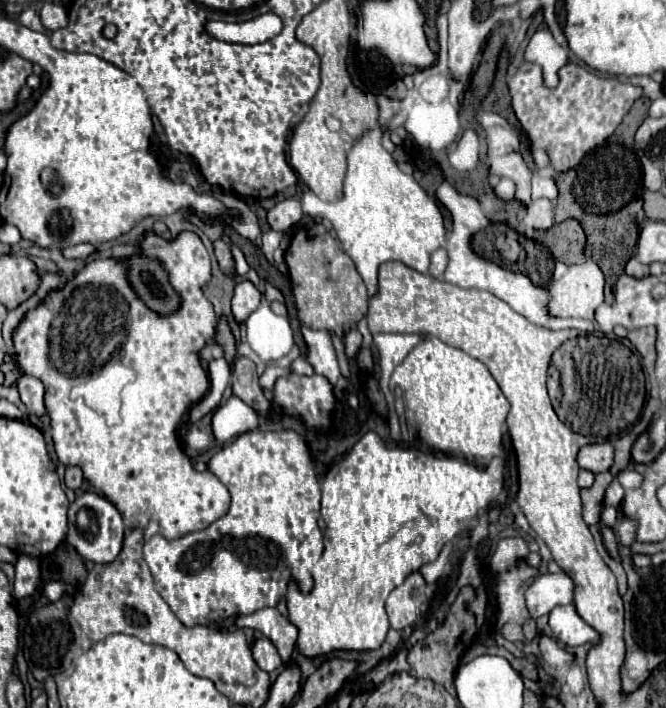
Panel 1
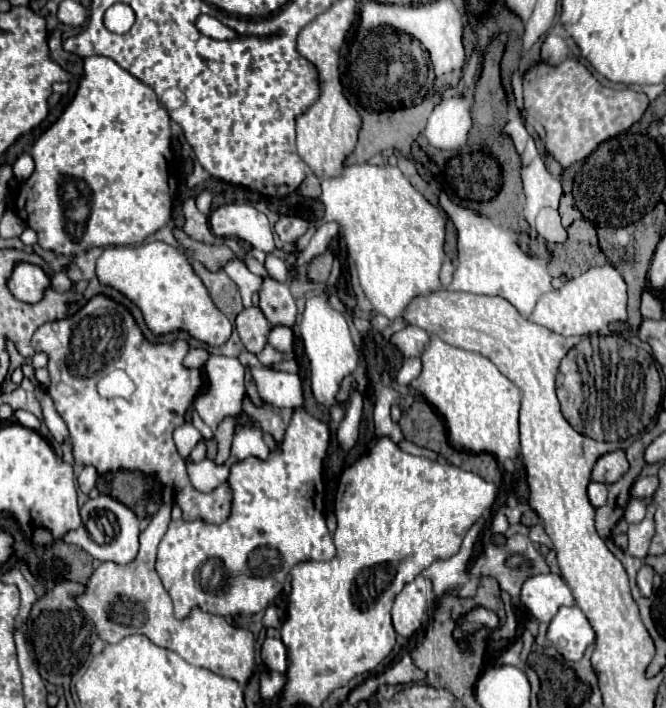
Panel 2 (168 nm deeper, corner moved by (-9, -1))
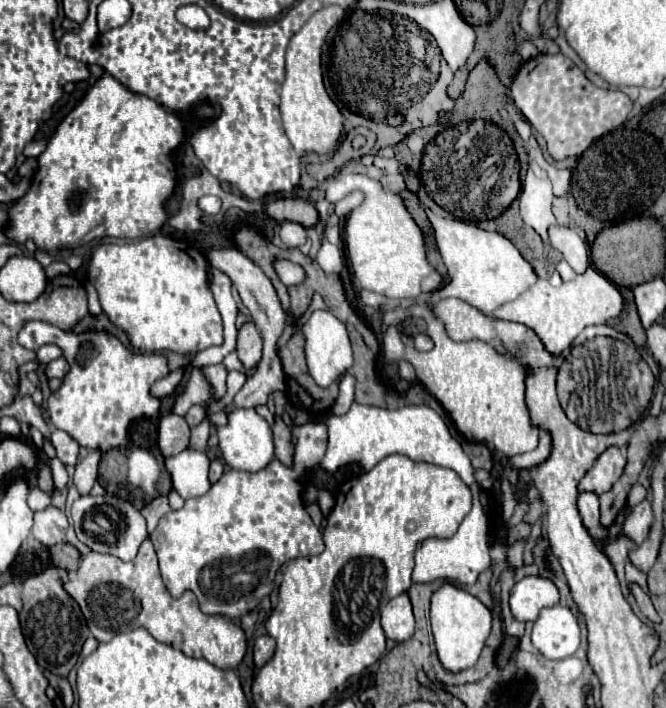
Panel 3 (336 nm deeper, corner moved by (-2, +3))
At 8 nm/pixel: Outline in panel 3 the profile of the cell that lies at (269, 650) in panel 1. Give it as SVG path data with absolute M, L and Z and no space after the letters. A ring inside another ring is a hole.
M259 636L255 640L253 652L255 652L255 666L263 668L271 660L271 656L275 652L275 640L271 636Z

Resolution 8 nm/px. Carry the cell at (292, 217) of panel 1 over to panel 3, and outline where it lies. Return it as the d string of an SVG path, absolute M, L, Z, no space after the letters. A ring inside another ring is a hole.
M283 222L279 230L281 242L289 248L299 248L305 242L305 228L297 222Z

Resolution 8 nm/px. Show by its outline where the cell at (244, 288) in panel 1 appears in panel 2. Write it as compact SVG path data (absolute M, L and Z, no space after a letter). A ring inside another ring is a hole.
M252 306L238 314L236 330L240 334L244 348L252 354L258 354L266 346L270 324L266 322L266 316L262 314L262 310L258 310L258 306Z

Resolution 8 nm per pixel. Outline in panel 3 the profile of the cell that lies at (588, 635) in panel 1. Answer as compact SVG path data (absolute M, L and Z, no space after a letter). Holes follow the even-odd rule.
M567 606L543 608L531 632L533 646L549 660L573 656L581 642L577 616Z

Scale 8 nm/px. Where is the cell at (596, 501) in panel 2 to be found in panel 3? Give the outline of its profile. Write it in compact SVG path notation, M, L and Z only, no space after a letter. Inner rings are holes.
M581 492L579 494L579 512L583 518L583 524L591 532L595 540L601 540L607 536L607 528L599 526L599 496L595 492Z

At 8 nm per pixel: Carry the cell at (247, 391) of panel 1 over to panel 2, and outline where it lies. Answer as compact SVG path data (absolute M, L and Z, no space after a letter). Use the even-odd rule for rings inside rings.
M250 398L244 402L244 412L268 434L272 434L274 442L280 444L284 438L284 432L288 428L288 422L292 418L292 408L274 408L270 404L264 404L262 408L256 408Z

